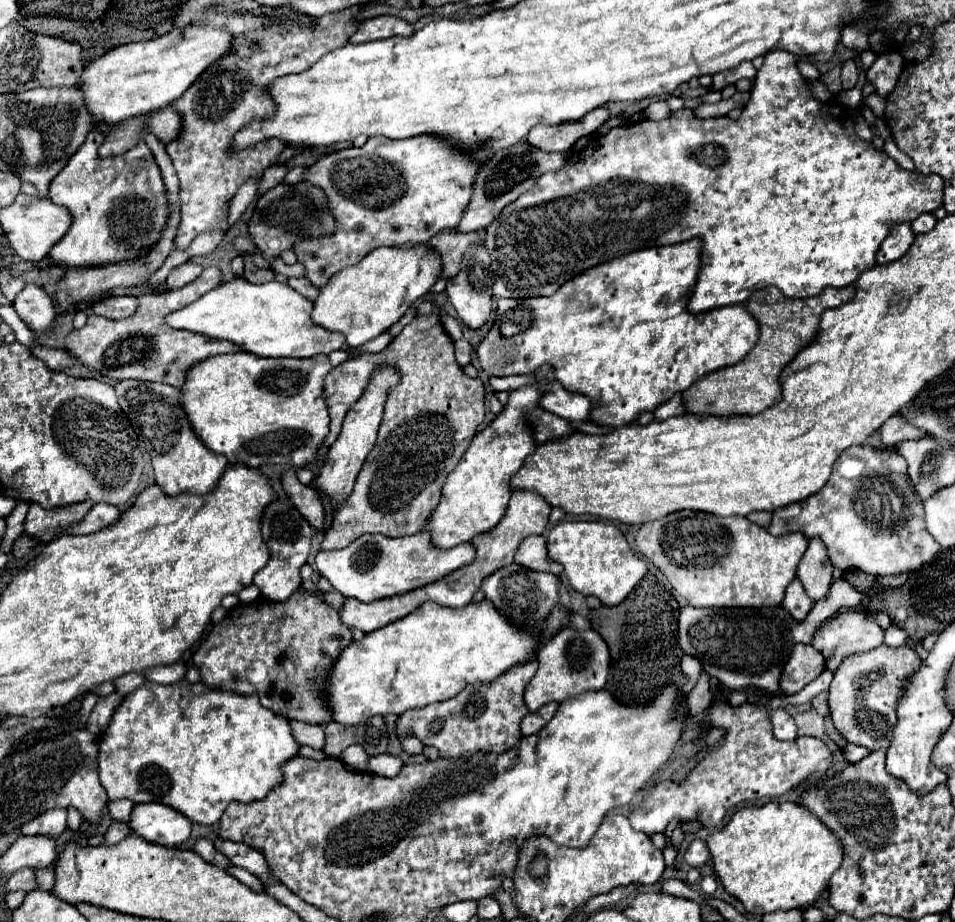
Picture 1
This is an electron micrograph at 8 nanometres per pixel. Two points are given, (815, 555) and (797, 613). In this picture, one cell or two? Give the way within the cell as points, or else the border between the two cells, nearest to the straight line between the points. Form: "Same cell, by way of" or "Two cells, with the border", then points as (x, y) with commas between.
Two cells, with the border (797, 578), (802, 582), (802, 585), (804, 586), (806, 593), (808, 593), (808, 597), (810, 597), (810, 599), (812, 599), (812, 601), (815, 602)

